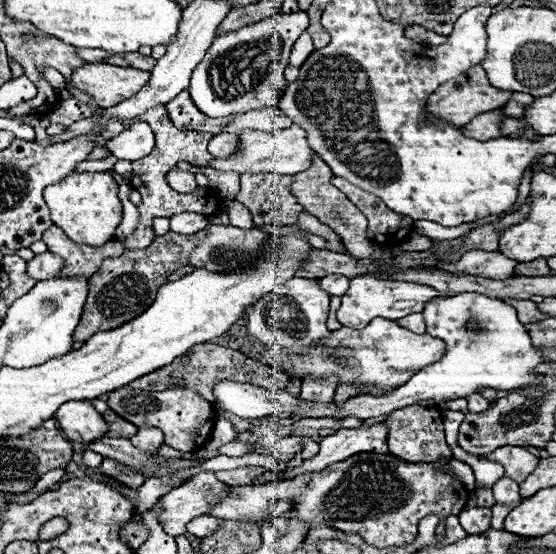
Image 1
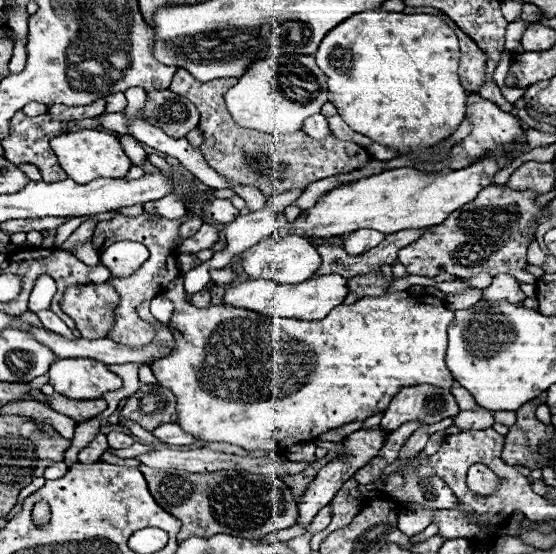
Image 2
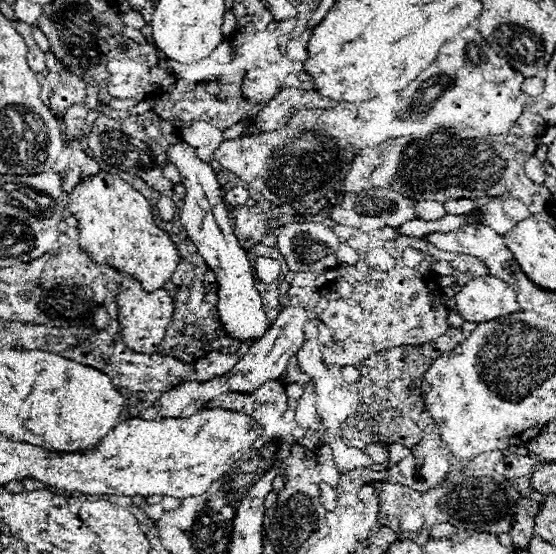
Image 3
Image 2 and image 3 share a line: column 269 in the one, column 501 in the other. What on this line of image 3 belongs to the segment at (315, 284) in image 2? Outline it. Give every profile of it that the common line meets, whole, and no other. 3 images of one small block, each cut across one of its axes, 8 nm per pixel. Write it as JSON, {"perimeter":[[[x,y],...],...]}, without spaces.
{"perimeter":[[[490,274],[470,280],[456,294],[456,312],[466,322],[480,324],[518,310],[514,290]]]}

